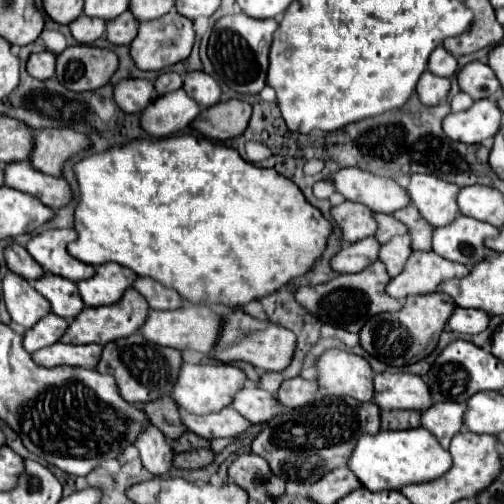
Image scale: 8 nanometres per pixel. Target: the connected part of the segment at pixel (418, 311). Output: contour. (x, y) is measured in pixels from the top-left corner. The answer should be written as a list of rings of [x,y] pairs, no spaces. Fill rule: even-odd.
[[[434,291],[428,295],[408,295],[404,307],[392,313],[380,313],[368,319],[368,323],[360,329],[360,345],[378,361],[392,365],[392,367],[406,367],[428,355],[432,343],[442,333],[450,313],[454,311],[456,303],[450,295],[442,291]]]

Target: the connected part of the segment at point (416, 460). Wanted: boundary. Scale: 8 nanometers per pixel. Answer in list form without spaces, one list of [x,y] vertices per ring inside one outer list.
[[[424,427],[404,431],[378,431],[376,435],[360,435],[356,449],[348,459],[348,469],[370,491],[398,489],[410,483],[424,483],[444,475],[452,467],[452,457],[438,445],[434,435]]]

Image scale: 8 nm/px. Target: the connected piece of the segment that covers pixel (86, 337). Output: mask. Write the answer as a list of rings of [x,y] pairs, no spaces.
[[[128,287],[128,291],[124,291],[122,299],[118,303],[112,305],[102,305],[102,307],[84,307],[80,315],[76,315],[70,325],[68,331],[60,337],[62,343],[72,343],[72,345],[88,345],[88,343],[98,343],[98,345],[106,345],[108,341],[116,341],[120,337],[128,337],[134,331],[138,331],[140,323],[144,323],[146,315],[148,315],[148,303],[146,299],[132,287]]]

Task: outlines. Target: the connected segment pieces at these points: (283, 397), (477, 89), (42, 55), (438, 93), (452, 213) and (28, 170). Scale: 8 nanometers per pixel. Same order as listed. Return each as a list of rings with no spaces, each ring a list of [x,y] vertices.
[[[302,377],[286,379],[286,381],[280,385],[278,401],[280,401],[282,405],[286,405],[288,409],[302,407],[302,405],[314,401],[316,389],[318,389],[316,381],[306,381],[306,379],[302,379]]]
[[[472,61],[464,69],[460,69],[458,83],[460,89],[472,99],[492,99],[494,91],[500,87],[494,71],[480,61]]]
[[[50,51],[32,53],[28,59],[28,73],[36,79],[50,79],[56,71],[56,55]]]
[[[430,71],[422,73],[416,87],[416,93],[424,105],[438,105],[440,101],[446,99],[448,91],[450,91],[450,79],[436,77]]]
[[[420,173],[410,175],[410,183],[406,185],[412,205],[416,205],[420,215],[432,227],[442,227],[454,221],[454,217],[458,215],[456,205],[458,189],[460,187],[454,183],[442,181],[434,175],[420,175]]]
[[[14,161],[4,165],[4,183],[12,189],[28,193],[58,211],[70,201],[70,187],[60,177],[48,177],[42,171],[36,171],[28,161]]]

